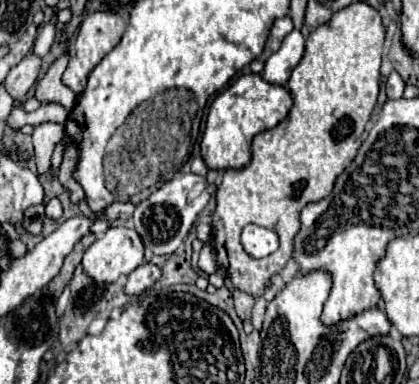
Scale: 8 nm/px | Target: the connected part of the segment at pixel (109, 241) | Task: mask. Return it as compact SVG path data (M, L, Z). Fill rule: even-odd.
M124 226L110 228L84 252L82 260L84 272L96 282L116 282L122 274L128 276L132 270L136 270L142 264L144 264L144 244L140 242L140 234L136 234L134 228L124 228Z

